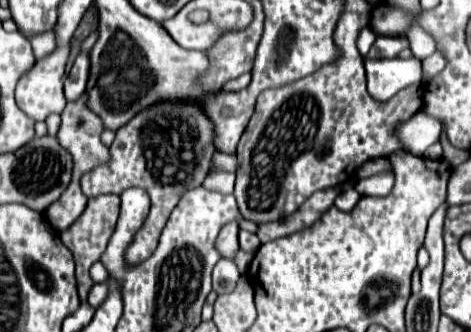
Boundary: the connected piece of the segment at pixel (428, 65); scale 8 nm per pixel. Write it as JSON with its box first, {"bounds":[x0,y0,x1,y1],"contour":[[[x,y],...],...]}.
{"bounds":[422,53,446,85],"contour":[[[432,53],[430,57],[426,57],[422,61],[422,83],[426,85],[434,75],[438,75],[444,69],[444,65],[446,65],[446,61],[442,59],[440,53]]]}

